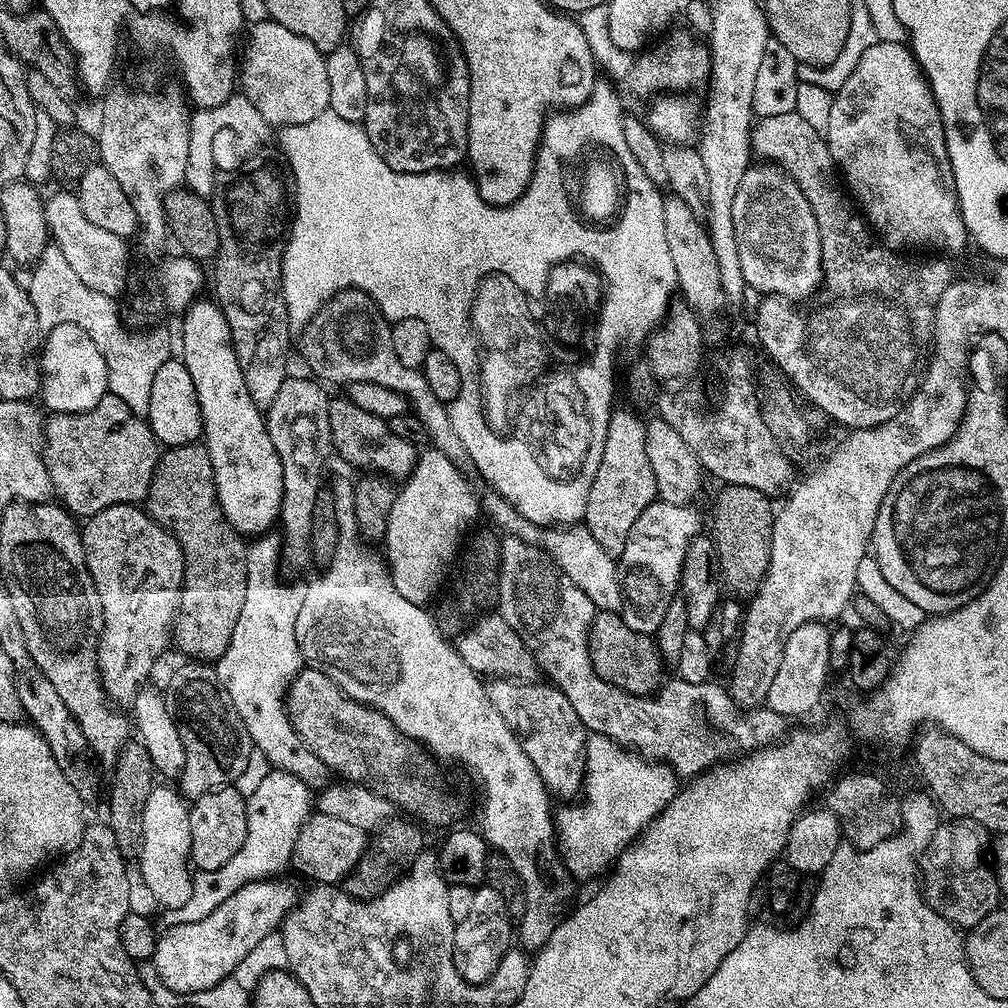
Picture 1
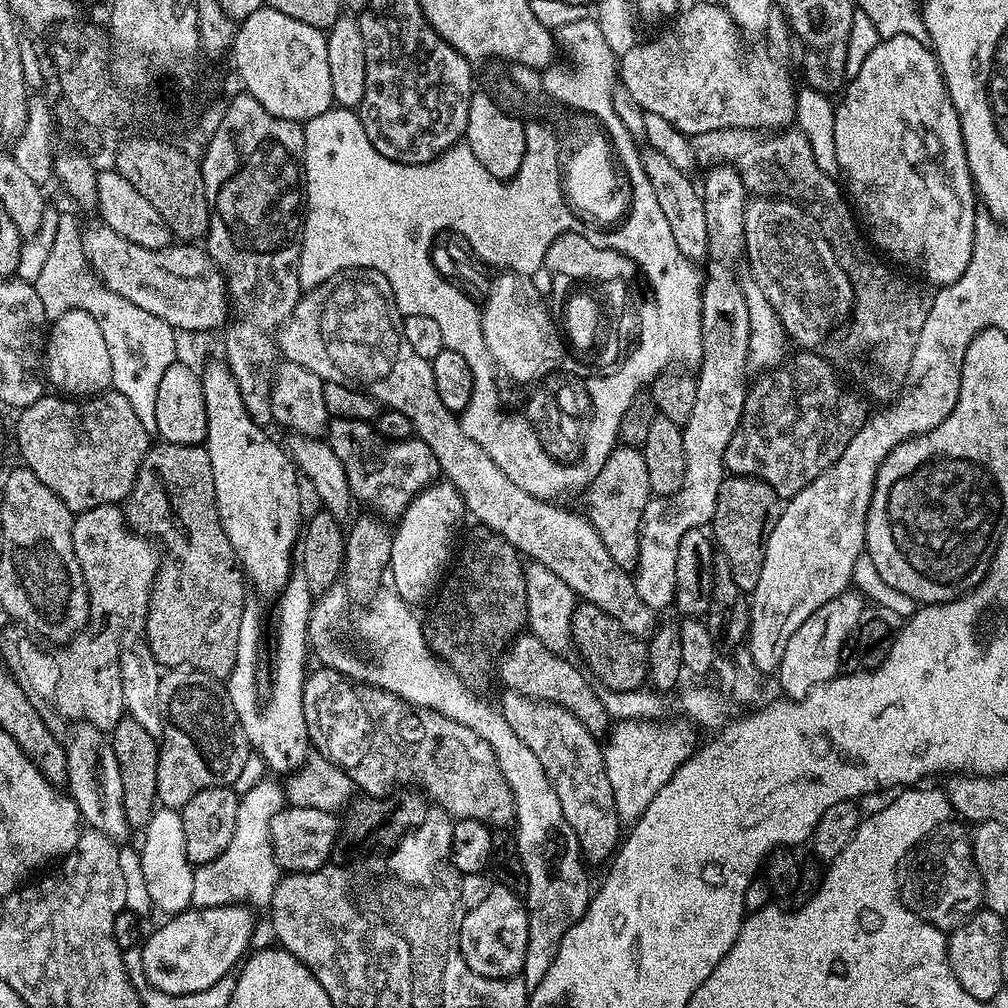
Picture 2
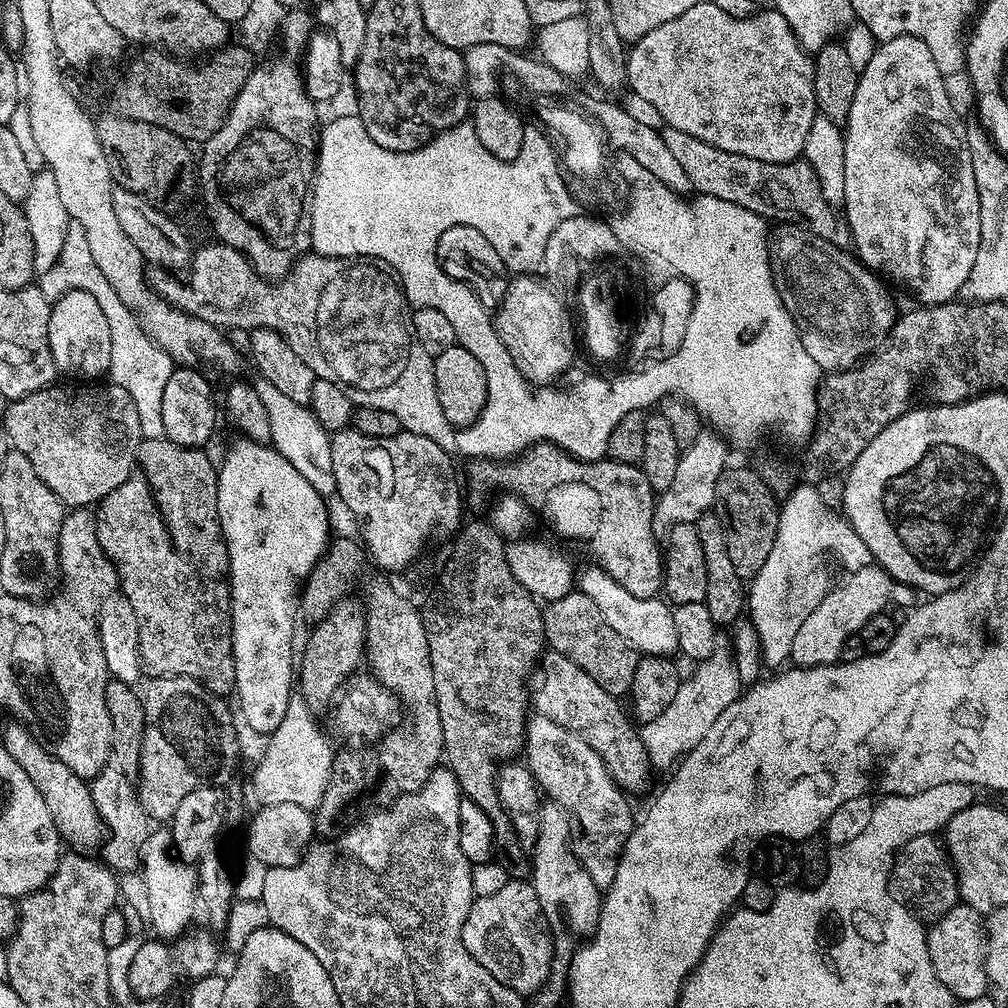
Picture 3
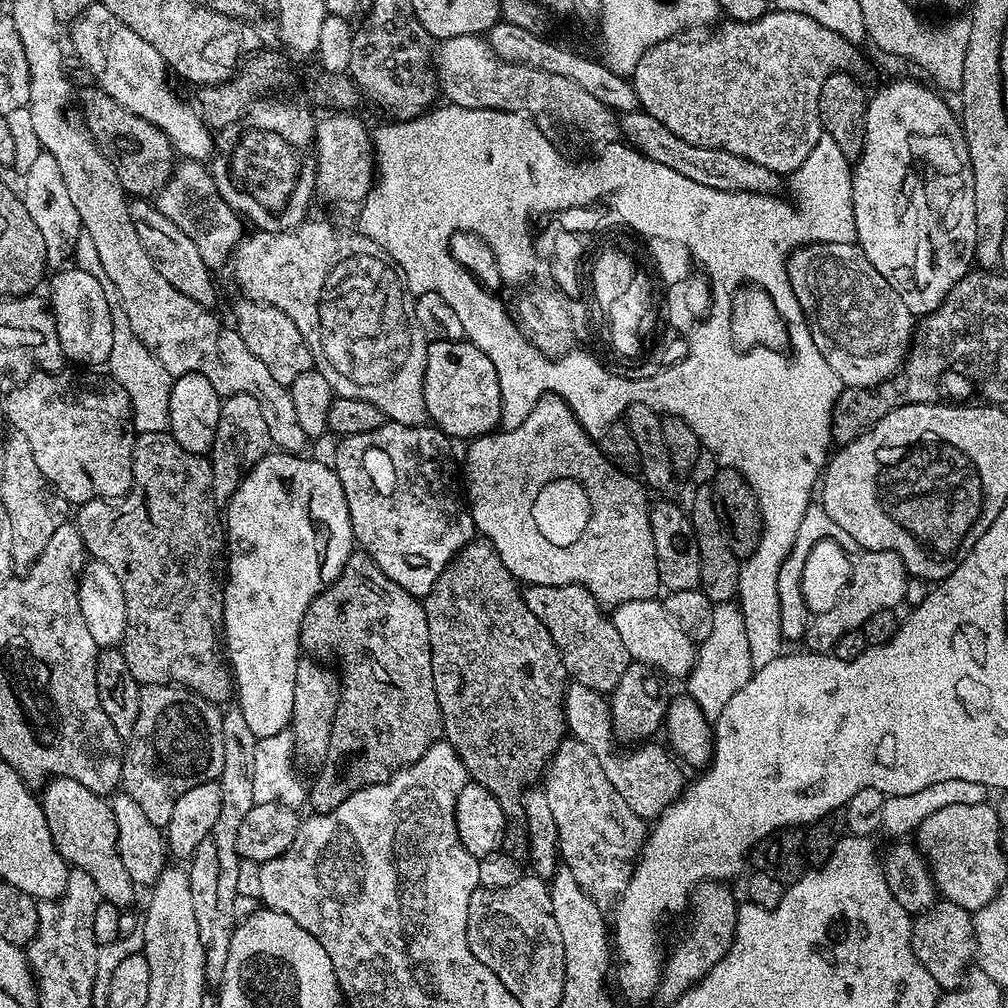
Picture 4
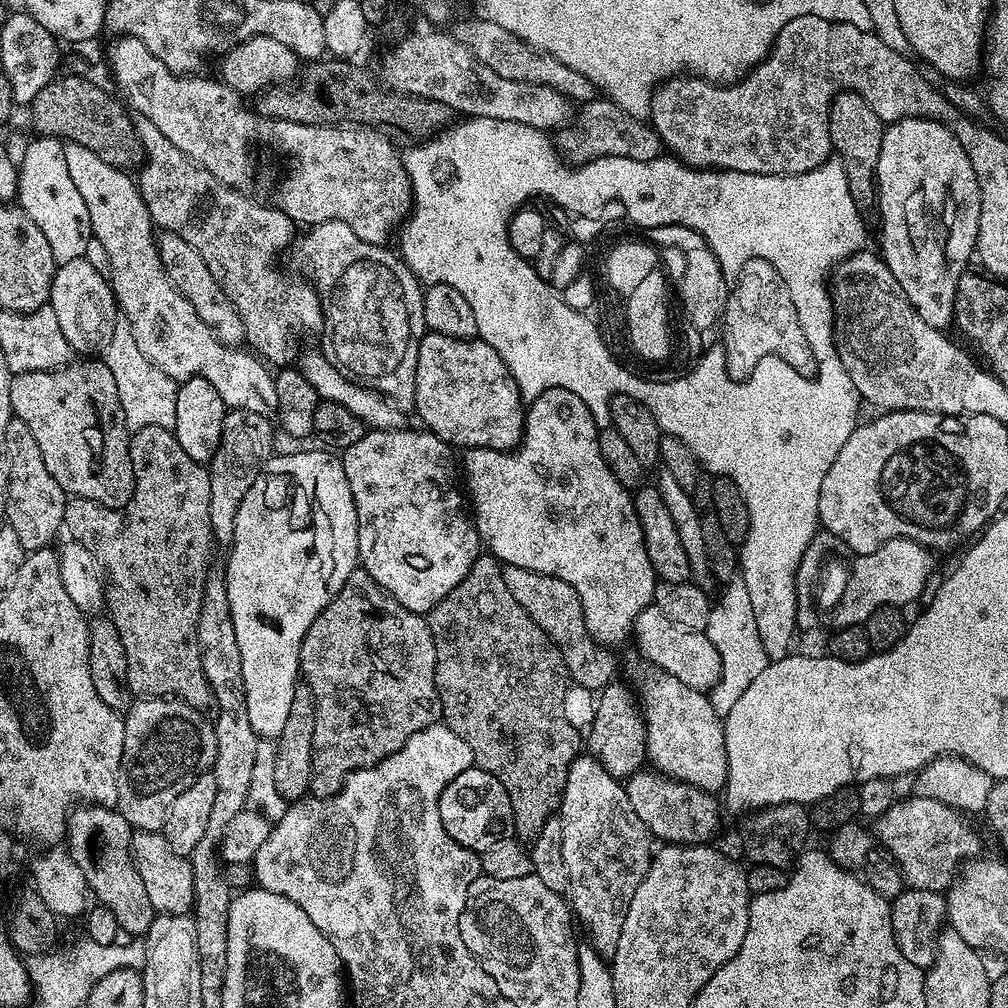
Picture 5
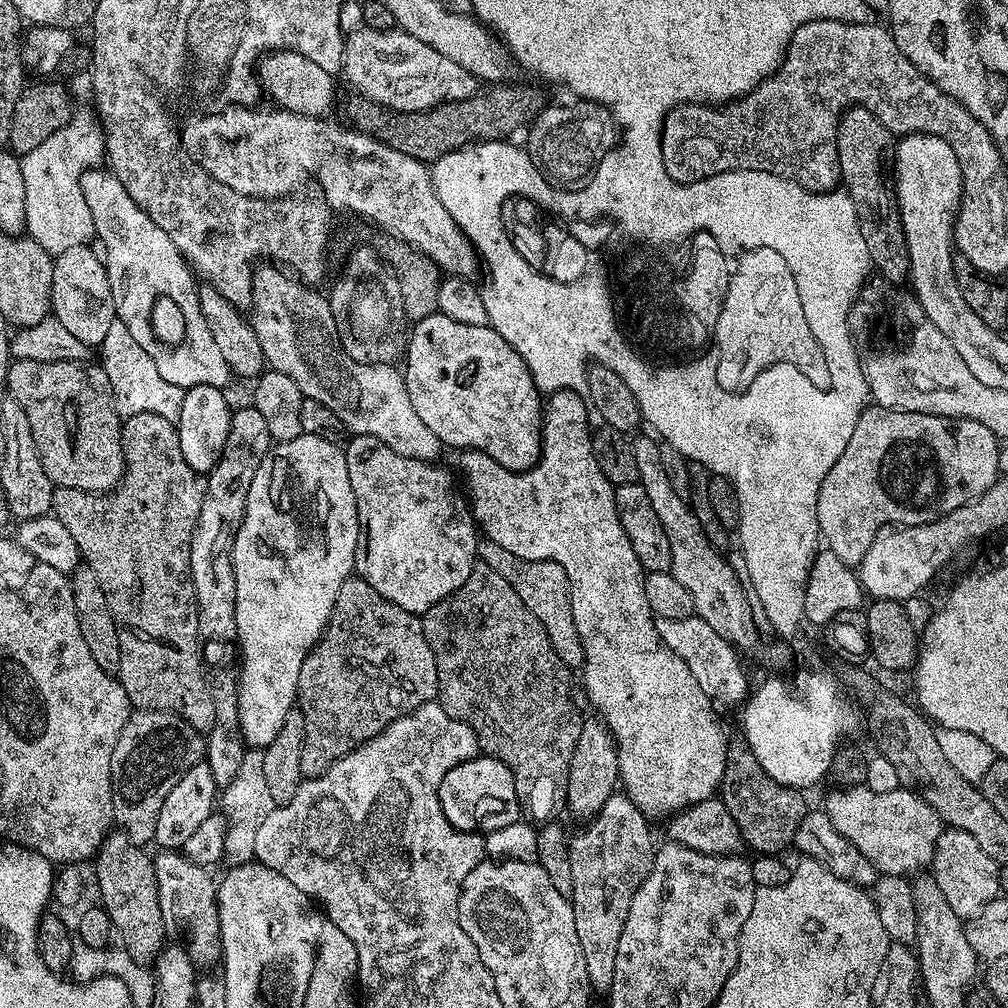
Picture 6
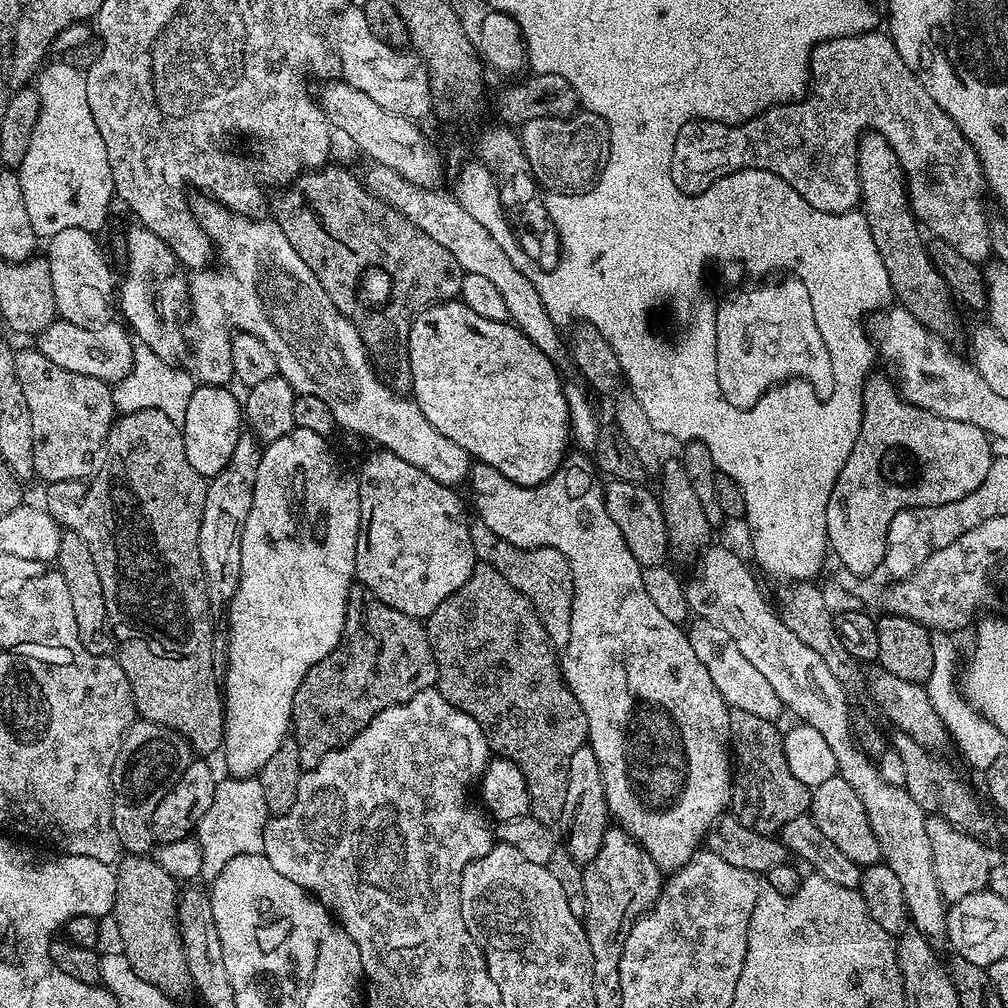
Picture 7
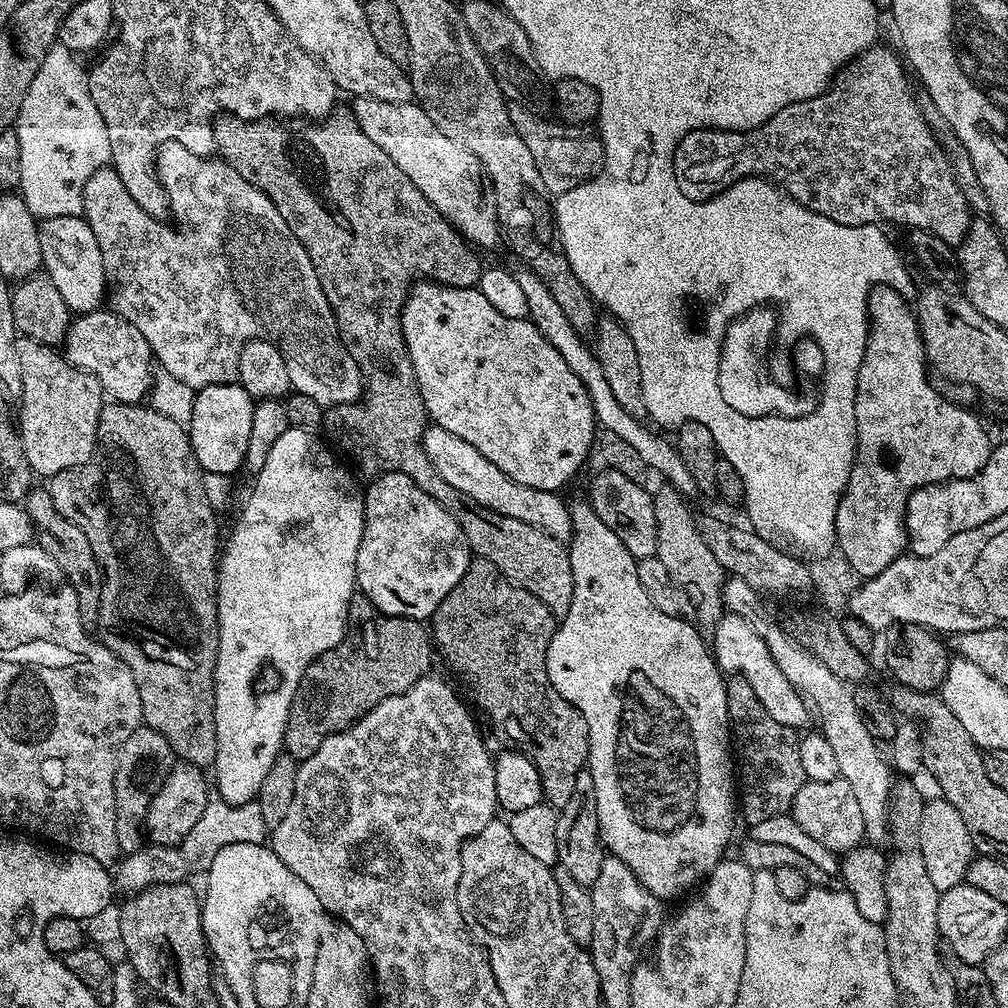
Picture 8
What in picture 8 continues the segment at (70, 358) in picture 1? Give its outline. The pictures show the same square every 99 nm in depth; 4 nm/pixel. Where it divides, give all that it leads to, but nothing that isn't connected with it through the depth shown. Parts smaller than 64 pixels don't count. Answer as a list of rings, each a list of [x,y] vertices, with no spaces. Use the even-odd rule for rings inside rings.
[[[63,216],[45,221],[40,224],[40,241],[43,271],[54,282],[58,294],[62,294],[68,311],[73,314],[97,311],[105,303],[106,285],[102,250],[98,250],[98,238],[94,238],[87,220],[81,216]]]

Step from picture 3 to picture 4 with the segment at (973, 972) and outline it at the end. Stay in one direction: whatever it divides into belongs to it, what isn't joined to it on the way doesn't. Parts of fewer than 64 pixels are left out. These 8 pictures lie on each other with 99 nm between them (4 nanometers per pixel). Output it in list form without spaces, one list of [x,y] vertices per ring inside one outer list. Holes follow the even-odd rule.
[[[943,898],[937,899],[912,921],[912,949],[941,990],[959,988],[974,960],[973,913]]]

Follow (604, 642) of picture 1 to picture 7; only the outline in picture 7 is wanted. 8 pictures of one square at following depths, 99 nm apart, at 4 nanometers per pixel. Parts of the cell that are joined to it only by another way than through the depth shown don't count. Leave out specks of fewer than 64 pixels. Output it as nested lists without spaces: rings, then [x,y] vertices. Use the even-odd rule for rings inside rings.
[[[479,518],[469,523],[470,538],[476,547],[476,559],[479,563],[489,564],[514,590],[521,592],[536,607],[538,618],[550,638],[552,647],[562,650],[566,642],[570,642],[570,618],[574,590],[572,589],[572,571],[566,559],[553,548],[519,548],[494,534],[490,526],[486,526]]]

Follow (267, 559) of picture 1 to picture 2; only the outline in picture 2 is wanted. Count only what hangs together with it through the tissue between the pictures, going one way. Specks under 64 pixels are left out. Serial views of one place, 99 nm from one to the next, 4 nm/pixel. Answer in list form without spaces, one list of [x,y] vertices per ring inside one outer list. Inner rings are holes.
[[[298,566],[293,567],[292,575],[284,591],[277,599],[276,642],[272,660],[272,688],[266,707],[258,707],[258,660],[262,642],[262,620],[260,606],[252,600],[243,608],[242,624],[238,632],[238,655],[234,670],[225,683],[231,705],[238,714],[239,721],[246,730],[249,745],[263,757],[265,765],[277,775],[286,776],[301,767],[310,756],[311,740],[306,730],[305,710],[302,708],[308,647],[309,616],[312,613],[314,594],[306,580],[306,574]]]

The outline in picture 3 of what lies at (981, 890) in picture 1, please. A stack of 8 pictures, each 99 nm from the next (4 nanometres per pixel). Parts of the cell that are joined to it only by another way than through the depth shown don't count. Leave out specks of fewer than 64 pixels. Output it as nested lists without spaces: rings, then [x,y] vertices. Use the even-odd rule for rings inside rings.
[[[935,835],[910,838],[892,861],[892,877],[888,879],[892,897],[905,904],[917,918],[924,922],[935,922],[942,918],[960,900],[960,887],[956,881],[956,868],[948,856],[948,849]]]

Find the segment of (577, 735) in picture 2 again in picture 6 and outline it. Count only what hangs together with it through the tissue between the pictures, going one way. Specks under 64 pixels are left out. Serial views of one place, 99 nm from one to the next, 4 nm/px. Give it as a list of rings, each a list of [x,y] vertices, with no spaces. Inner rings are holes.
[[[617,794],[609,798],[606,806],[583,825],[577,836],[571,837],[568,845],[570,854],[570,874],[572,875],[572,909],[574,910],[574,930],[578,930],[578,942],[586,957],[586,974],[592,983],[593,993],[607,994],[614,982],[614,957],[618,955],[618,938],[622,938],[622,926],[626,926],[626,914],[630,914],[630,902],[634,894],[650,874],[656,861],[652,832],[648,829],[649,817],[634,806],[627,794]]]

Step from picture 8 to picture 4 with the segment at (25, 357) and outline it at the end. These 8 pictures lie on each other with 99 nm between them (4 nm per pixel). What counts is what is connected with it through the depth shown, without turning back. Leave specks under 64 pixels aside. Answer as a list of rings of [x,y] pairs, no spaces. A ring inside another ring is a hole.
[[[61,370],[58,372],[34,372],[27,377],[17,388],[12,388],[8,392],[8,397],[4,400],[4,416],[12,423],[11,427],[15,431],[21,432],[24,437],[30,441],[30,450],[34,453],[34,462],[38,462],[38,470],[42,470],[42,474],[51,482],[52,487],[68,501],[69,505],[79,506],[90,502],[91,500],[106,500],[116,502],[119,496],[124,496],[128,491],[133,491],[134,477],[132,474],[132,442],[134,439],[134,429],[130,423],[132,418],[132,407],[130,406],[130,398],[126,394],[126,390],[122,390],[122,386],[118,386],[118,382],[112,379],[111,375],[95,376],[92,370],[72,370],[76,372],[68,372],[69,370]]]

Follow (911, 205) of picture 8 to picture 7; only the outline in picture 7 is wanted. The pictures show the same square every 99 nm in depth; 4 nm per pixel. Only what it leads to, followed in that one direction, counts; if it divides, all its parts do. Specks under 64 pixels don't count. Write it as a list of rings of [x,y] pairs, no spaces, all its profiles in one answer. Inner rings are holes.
[[[863,32],[817,44],[812,51],[810,91],[801,99],[774,104],[744,124],[691,120],[682,126],[682,130],[678,130],[672,155],[674,185],[689,193],[699,194],[730,174],[757,168],[785,179],[790,186],[794,186],[794,190],[798,190],[798,194],[802,194],[802,198],[806,198],[806,202],[810,202],[810,206],[814,206],[814,210],[850,212],[860,204],[860,175],[856,165],[860,141],[866,130],[877,132],[886,138],[886,142],[890,142],[894,154],[898,154],[898,162],[904,167],[908,202],[917,221],[928,232],[932,231],[935,239],[954,246],[954,250],[970,258],[970,262],[983,265],[992,252],[992,243],[990,216],[984,209],[986,179],[978,154],[954,118],[950,118],[950,114],[946,114],[946,110],[942,110],[942,106],[926,94],[926,86],[922,86],[910,66],[902,62],[902,54],[898,54],[898,46],[894,46],[891,35],[884,33],[883,36],[882,32]]]

